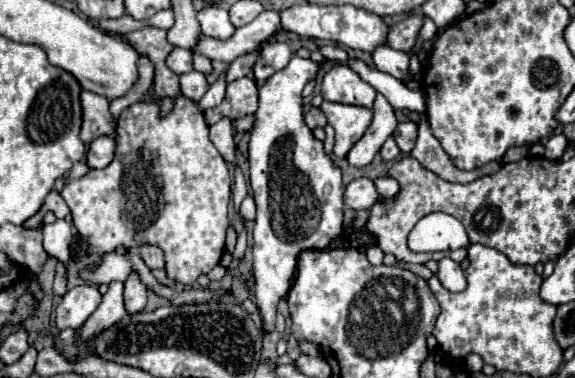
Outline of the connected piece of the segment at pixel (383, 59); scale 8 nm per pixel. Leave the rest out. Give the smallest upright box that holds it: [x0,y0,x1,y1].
[371,46,409,80]

